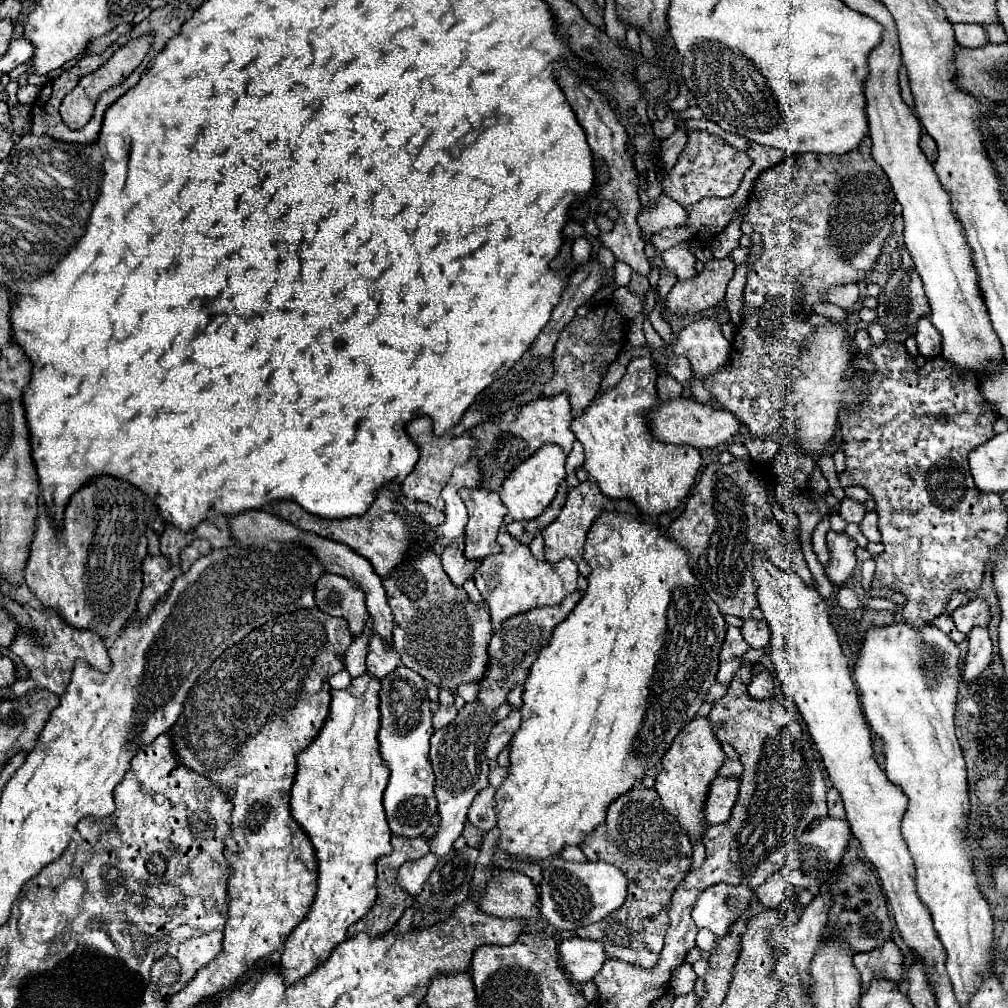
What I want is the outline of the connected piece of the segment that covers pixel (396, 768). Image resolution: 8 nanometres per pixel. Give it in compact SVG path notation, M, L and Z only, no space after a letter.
M398 666L382 680L380 688L380 758L390 768L390 782L384 790L384 810L394 836L416 838L426 832L430 818L436 814L434 774L428 758L432 728L430 700L426 696L426 682L420 674Z

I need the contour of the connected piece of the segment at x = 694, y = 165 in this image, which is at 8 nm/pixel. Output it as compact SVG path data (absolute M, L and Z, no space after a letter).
M692 130L692 132L688 132L688 144L682 150L676 166L664 174L662 192L682 206L698 202L700 198L706 198L706 196L718 196L718 198L732 196L732 192L736 192L736 188L750 164L752 164L752 160L748 158L746 152L736 150L734 146L724 142L720 136Z

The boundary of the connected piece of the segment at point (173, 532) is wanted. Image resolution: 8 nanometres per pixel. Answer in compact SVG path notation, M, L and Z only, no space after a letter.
M166 526L164 534L160 536L160 552L168 558L168 562L174 566L180 562L180 552L192 542L192 532L182 532L174 526Z

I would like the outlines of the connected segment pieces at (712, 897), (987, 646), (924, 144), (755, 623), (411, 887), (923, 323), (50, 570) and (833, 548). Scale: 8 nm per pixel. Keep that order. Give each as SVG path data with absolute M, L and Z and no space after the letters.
M716 884L700 894L692 918L698 928L708 928L716 936L728 934L728 926L738 918L738 914L748 908L752 900L752 890L746 886Z
M976 628L968 634L968 656L964 664L964 682L976 680L992 660L992 640L988 628Z
M922 134L922 138L920 138L920 150L926 154L926 158L930 162L936 160L936 142L932 140L930 134Z
M748 618L742 624L742 636L750 644L750 648L766 648L768 638L770 638L770 630L768 630L768 624L764 620Z
M426 854L420 860L406 862L404 866L398 868L398 878L396 878L398 886L410 896L418 896L422 886L424 886L424 882L428 880L434 864L436 864L436 856L434 854Z
M928 316L920 318L918 326L916 326L916 344L918 344L918 352L924 358L936 358L942 354L942 336L940 332L934 328L934 324L930 322Z
M94 478L70 498L62 528L56 528L40 508L24 580L42 606L56 610L66 624L110 638L134 616L144 556L146 524L140 490L124 480Z
M828 530L826 544L830 552L830 564L826 566L826 576L830 578L832 584L842 586L852 576L858 564L854 556L858 544L852 538L848 538L844 532L834 532L834 530Z

